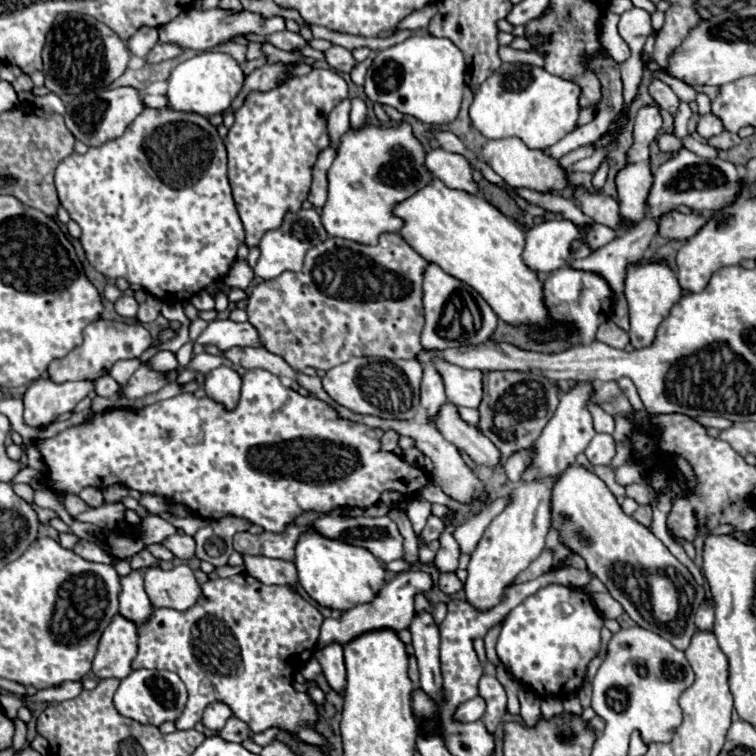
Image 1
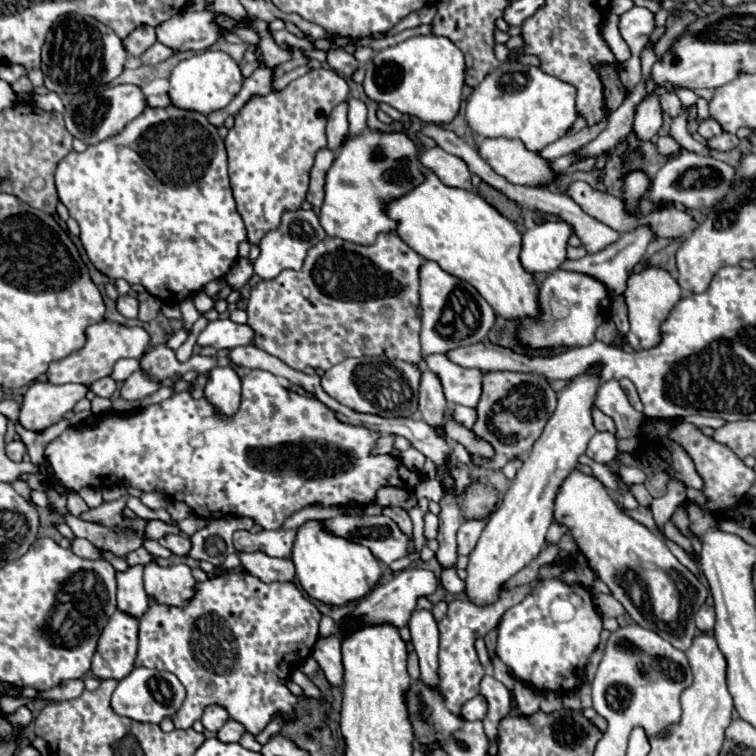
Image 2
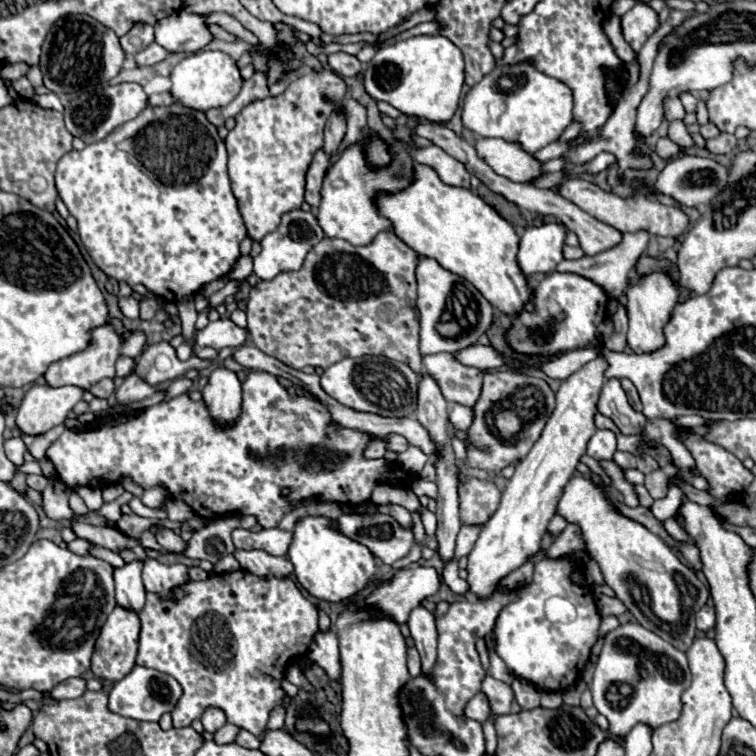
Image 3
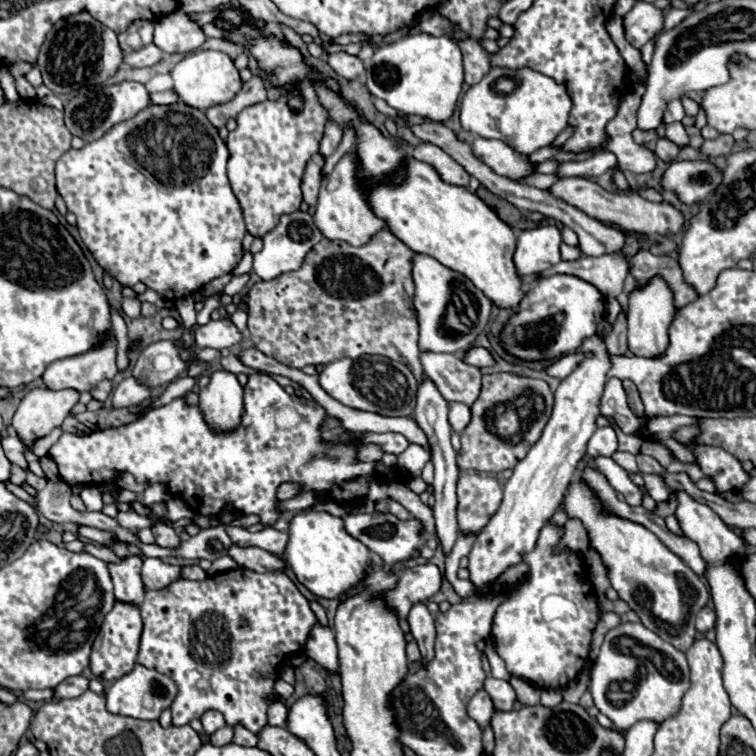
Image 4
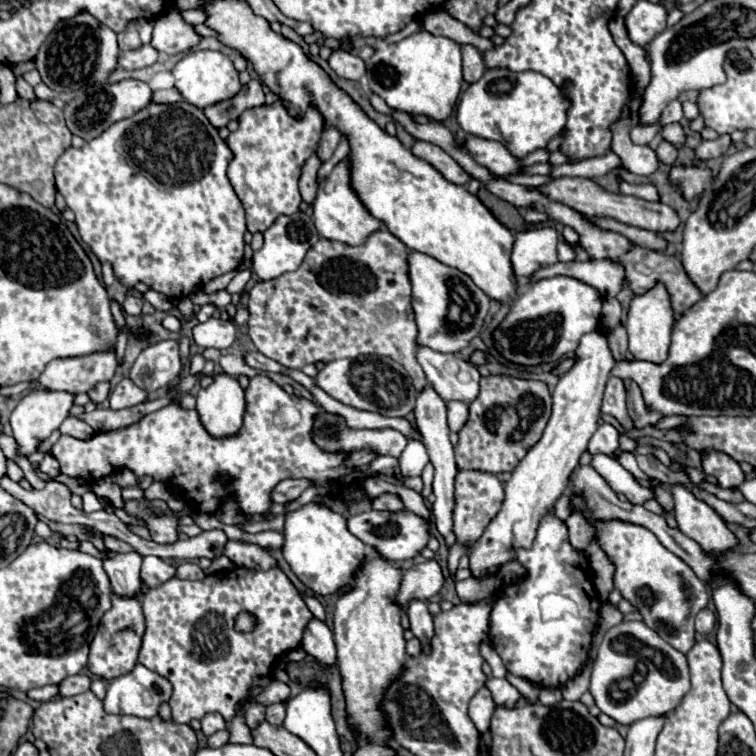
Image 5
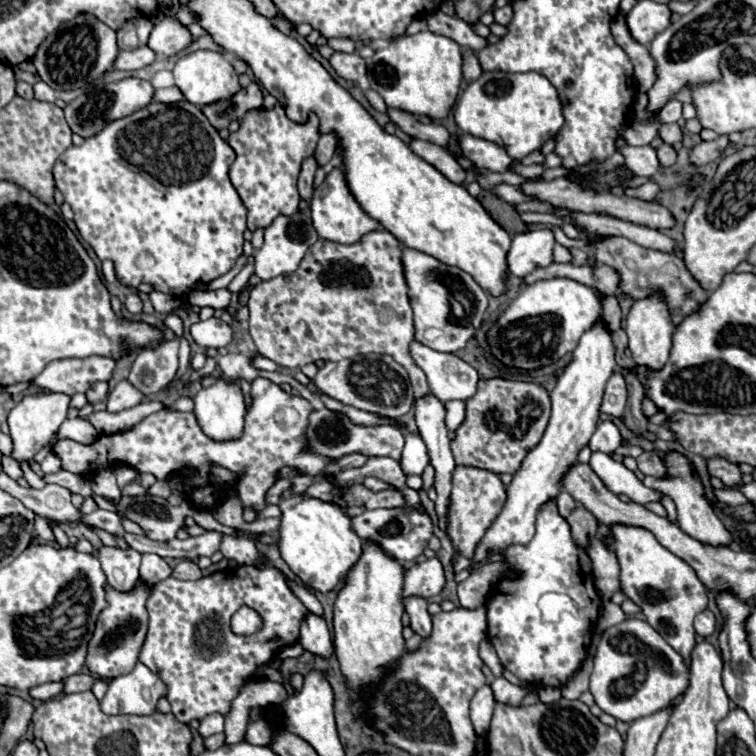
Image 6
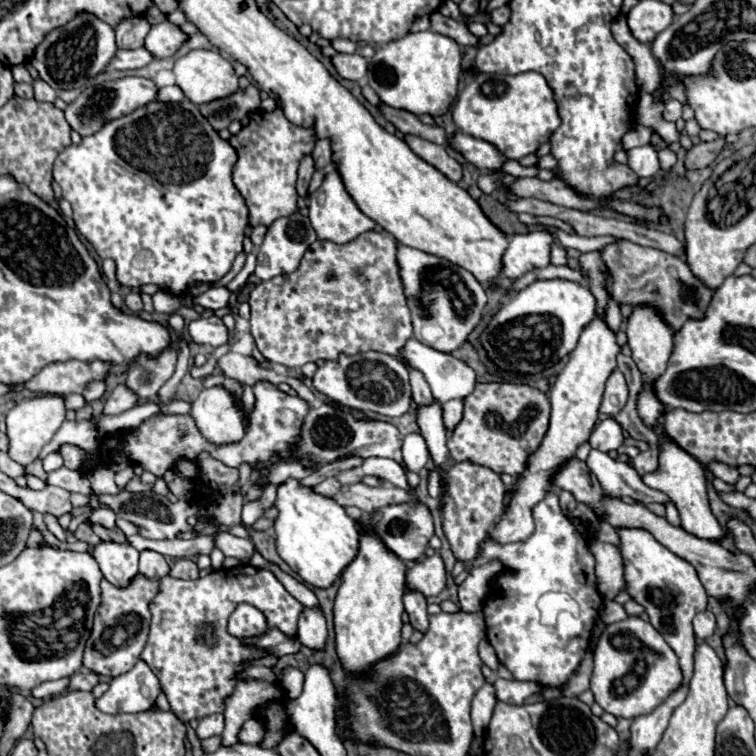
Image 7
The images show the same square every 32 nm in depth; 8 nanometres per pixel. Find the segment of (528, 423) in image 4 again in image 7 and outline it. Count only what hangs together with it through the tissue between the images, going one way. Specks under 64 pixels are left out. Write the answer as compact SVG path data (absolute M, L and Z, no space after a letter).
M476 384L474 392L464 398L464 416L458 422L458 426L452 432L452 438L448 440L448 450L452 452L452 458L456 462L470 460L474 464L492 468L494 472L516 476L526 470L528 458L534 450L538 450L550 420L550 400L544 392L530 388L526 384Z

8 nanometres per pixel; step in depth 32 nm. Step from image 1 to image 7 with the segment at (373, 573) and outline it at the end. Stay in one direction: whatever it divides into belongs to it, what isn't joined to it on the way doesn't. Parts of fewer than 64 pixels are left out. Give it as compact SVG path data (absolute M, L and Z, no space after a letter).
M288 478L278 486L274 502L278 510L274 518L276 550L280 558L306 582L316 588L328 588L340 576L340 572L352 562L358 548L356 522L344 512L344 508L310 486L302 486L296 478Z

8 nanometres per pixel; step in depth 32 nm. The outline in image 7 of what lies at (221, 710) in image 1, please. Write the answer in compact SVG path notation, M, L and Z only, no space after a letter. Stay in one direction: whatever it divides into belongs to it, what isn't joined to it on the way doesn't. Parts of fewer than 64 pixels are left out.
M212 714L206 718L198 720L198 728L196 728L196 736L200 740L210 738L210 736L220 736L224 730L224 716L222 714Z

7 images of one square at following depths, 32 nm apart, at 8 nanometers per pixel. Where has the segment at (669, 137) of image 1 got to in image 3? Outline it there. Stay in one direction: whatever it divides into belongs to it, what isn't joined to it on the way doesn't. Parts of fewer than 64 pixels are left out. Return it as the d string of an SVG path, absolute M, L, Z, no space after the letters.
M658 138L656 142L656 154L662 158L662 160L672 160L676 158L680 152L680 146L674 144L670 138Z

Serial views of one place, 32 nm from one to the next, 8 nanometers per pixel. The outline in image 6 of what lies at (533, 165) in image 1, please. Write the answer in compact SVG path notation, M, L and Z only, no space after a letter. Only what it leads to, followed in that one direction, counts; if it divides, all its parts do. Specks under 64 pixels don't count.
M470 134L458 136L458 146L462 150L462 156L468 158L480 170L486 168L492 172L506 172L508 166L514 162L498 144L480 140Z

